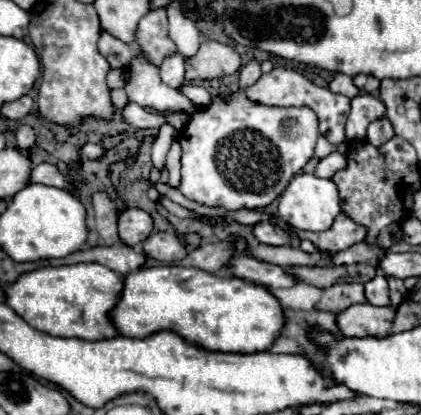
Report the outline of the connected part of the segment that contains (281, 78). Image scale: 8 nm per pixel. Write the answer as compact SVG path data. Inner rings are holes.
M274 68L272 72L262 74L252 86L246 88L246 98L258 104L266 104L266 106L308 106L316 110L320 118L320 126L324 126L324 138L330 144L340 146L346 140L344 126L350 114L350 98L342 94L334 94L328 88L314 86L306 76L302 76L300 72L292 68Z

